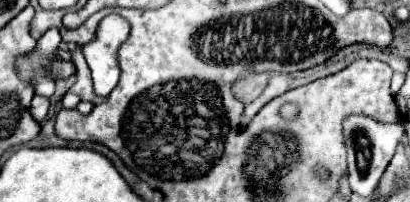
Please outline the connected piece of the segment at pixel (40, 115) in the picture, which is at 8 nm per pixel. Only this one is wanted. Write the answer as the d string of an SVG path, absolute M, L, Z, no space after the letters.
M35 95L33 101L31 101L31 107L29 107L33 119L37 123L41 123L45 117L47 117L47 111L49 111L49 99L47 97L41 97L41 95Z

